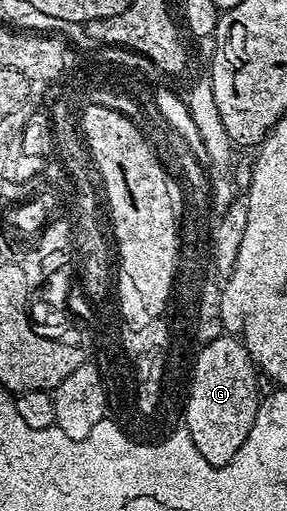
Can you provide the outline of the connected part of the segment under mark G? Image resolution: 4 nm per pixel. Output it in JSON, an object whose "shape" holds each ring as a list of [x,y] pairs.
{"shape":[[[222,335],[194,354],[191,386],[187,389],[187,410],[181,413],[189,435],[210,465],[224,465],[237,455],[241,443],[253,431],[261,400],[257,366],[246,345],[235,335]]]}

